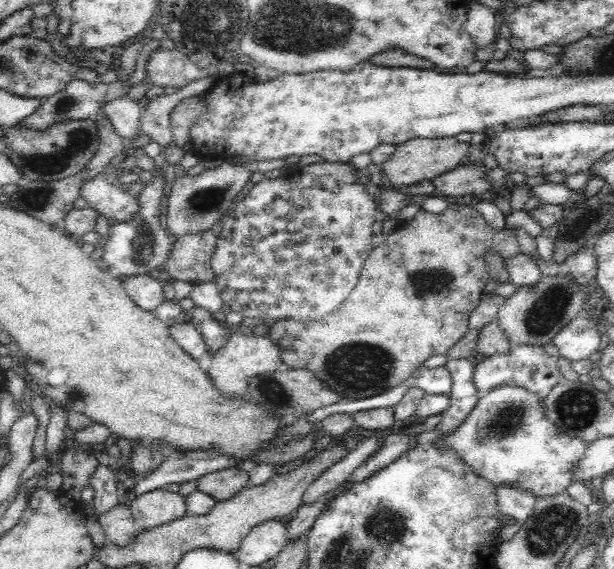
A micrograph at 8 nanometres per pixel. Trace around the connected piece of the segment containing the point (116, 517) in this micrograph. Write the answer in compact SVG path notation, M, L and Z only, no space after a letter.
M116 504L100 515L99 524L104 529L107 541L118 546L125 546L139 531L131 510L122 504Z

